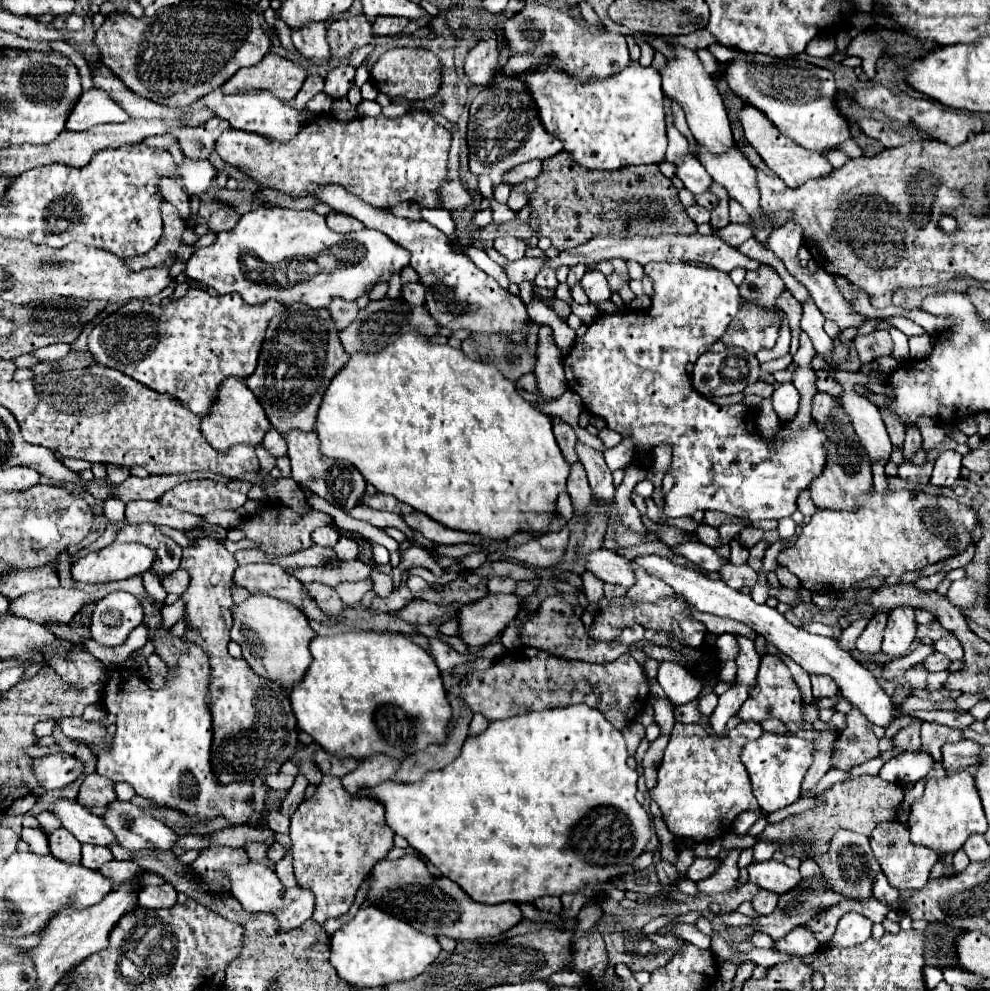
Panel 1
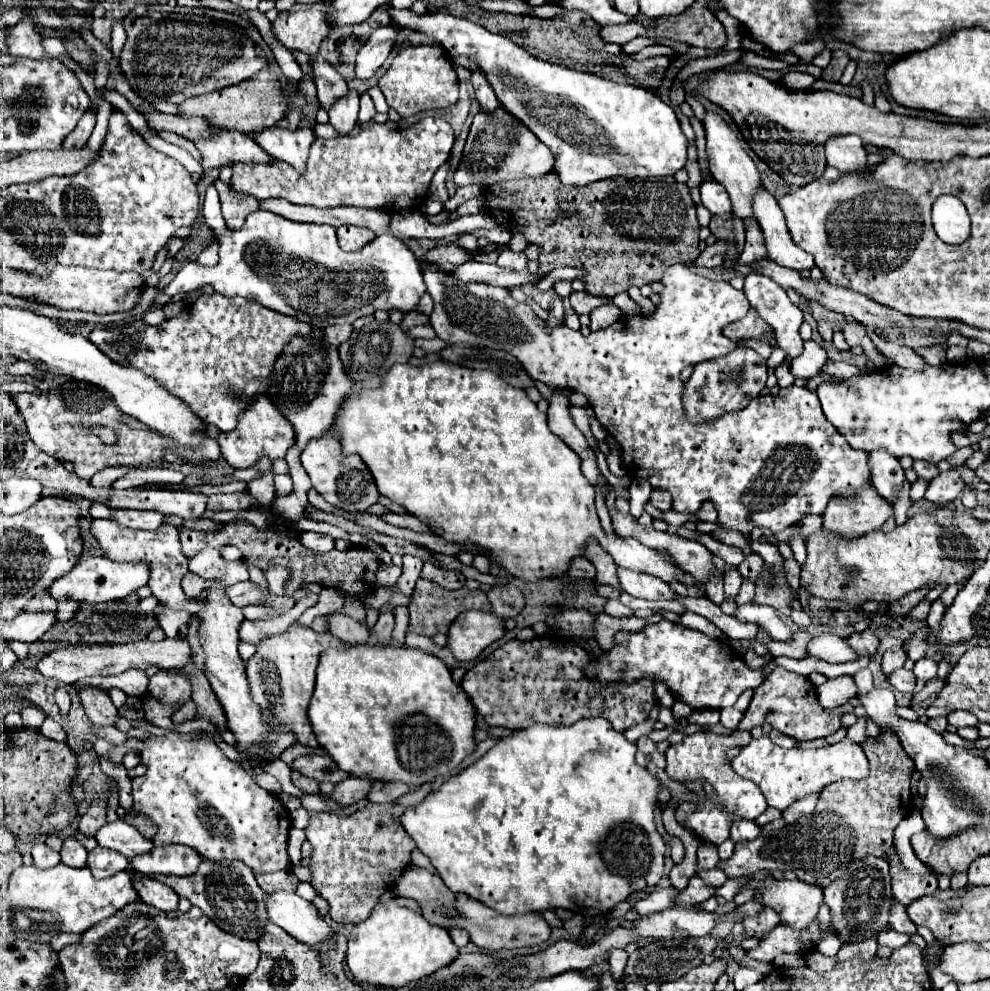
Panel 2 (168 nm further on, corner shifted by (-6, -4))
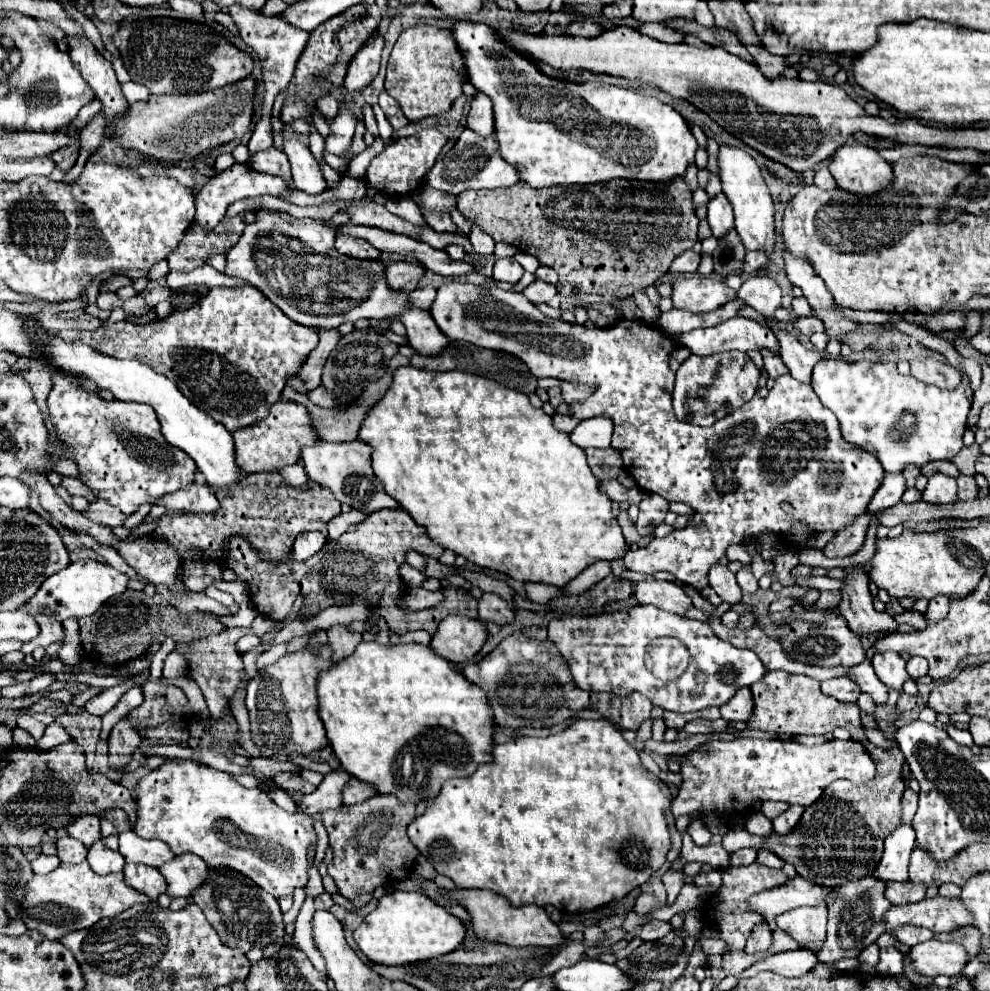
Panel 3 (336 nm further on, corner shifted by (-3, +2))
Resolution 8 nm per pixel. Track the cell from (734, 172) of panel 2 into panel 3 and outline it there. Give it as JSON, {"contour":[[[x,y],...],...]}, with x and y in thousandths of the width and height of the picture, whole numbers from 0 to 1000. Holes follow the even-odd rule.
{"contour":[[[726,145],[726,182],[730,186],[730,194],[734,196],[740,214],[742,214],[742,232],[746,234],[755,252],[771,250],[779,256],[783,248],[783,226],[781,226],[781,202],[775,192],[775,186],[769,178],[769,170],[765,163],[753,153],[736,145]]]}

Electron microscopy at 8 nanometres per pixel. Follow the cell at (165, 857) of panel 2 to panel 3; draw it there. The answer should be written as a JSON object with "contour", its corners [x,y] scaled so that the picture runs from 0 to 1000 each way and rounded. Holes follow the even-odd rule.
{"contour":[[[183,862],[159,876],[169,888],[169,902],[173,906],[191,906],[209,886],[209,872],[197,862]]]}

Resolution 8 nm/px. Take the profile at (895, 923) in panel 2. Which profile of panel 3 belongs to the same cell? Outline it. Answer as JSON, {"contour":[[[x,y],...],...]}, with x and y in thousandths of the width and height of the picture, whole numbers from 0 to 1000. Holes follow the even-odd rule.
{"contour":[[[914,932],[914,934],[904,936],[904,938],[902,938],[902,945],[904,945],[908,951],[916,953],[916,955],[924,955],[924,953],[928,953],[928,951],[934,951],[934,949],[944,947],[944,942],[942,942],[940,938],[928,936],[928,934],[922,934],[922,932]]]}

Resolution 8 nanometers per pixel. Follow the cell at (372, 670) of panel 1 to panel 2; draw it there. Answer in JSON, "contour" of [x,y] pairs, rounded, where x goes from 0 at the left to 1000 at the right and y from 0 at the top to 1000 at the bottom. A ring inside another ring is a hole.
{"contour":[[[354,652],[329,656],[319,676],[319,696],[311,714],[323,753],[347,779],[374,783],[374,787],[426,793],[442,783],[457,781],[481,757],[479,712],[457,686],[453,672],[438,660],[400,652]]]}

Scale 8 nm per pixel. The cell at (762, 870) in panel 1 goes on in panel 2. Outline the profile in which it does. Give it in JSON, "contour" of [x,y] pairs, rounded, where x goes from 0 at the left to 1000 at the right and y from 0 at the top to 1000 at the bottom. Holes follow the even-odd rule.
{"contour":[[[774,886],[772,898],[764,900],[764,908],[782,916],[788,922],[788,932],[810,938],[824,928],[832,904],[828,894],[820,894],[810,888]]]}

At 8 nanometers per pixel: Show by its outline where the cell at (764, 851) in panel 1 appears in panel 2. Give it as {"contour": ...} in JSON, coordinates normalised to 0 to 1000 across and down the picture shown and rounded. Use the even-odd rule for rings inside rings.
{"contour":[[[733,888],[727,896],[723,896],[723,900],[721,900],[721,904],[725,906],[725,904],[731,904],[735,910],[739,910],[739,906],[743,904],[743,900],[747,898],[752,894],[752,890],[743,890],[743,888]]]}

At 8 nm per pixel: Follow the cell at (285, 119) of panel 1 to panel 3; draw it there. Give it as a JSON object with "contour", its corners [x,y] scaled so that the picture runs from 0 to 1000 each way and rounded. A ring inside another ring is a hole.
{"contour":[[[300,137],[288,139],[286,153],[290,155],[290,159],[294,163],[296,188],[300,192],[306,192],[310,196],[324,196],[330,192],[330,186],[328,186],[328,180],[322,172],[320,161],[316,159],[314,151]]]}

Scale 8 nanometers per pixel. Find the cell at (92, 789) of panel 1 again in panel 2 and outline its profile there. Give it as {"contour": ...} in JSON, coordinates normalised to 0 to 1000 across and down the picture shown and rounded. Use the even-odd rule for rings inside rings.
{"contour":[[[95,809],[89,815],[89,819],[83,823],[79,838],[85,844],[95,844],[95,840],[99,840],[99,836],[103,836],[103,831],[107,831],[107,813],[105,813],[105,809]]]}

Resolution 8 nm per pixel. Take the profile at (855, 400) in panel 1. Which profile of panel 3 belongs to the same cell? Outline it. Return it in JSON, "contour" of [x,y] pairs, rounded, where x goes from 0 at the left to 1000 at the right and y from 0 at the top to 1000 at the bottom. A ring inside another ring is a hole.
{"contour":[[[894,476],[890,490],[886,492],[886,496],[882,498],[882,503],[878,507],[878,515],[880,517],[888,517],[892,513],[908,509],[914,492],[916,490],[914,490],[912,478],[898,478],[898,476]]]}

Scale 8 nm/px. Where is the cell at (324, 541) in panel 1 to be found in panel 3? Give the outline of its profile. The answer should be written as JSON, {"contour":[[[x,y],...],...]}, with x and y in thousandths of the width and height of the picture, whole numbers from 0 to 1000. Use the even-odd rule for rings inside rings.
{"contour":[[[304,537],[296,549],[296,561],[300,565],[310,565],[328,551],[330,543],[324,537]]]}

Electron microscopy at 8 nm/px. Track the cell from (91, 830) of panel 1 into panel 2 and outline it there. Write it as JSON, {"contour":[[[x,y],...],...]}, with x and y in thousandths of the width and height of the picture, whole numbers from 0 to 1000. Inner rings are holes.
{"contour":[[[119,827],[115,831],[105,831],[99,838],[97,848],[103,856],[117,858],[117,860],[125,862],[129,868],[133,868],[139,862],[147,862],[156,856],[156,852],[152,848],[141,844],[141,840],[135,834],[127,831],[125,827]]]}

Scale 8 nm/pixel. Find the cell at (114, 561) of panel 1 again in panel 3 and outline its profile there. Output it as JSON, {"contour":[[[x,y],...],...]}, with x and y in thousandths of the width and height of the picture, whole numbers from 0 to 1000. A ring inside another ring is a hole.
{"contour":[[[78,565],[78,567],[72,567],[68,573],[64,573],[62,577],[56,577],[54,581],[49,581],[43,587],[43,591],[37,595],[35,603],[31,603],[31,607],[27,607],[21,616],[27,620],[49,618],[49,620],[56,620],[60,628],[64,628],[66,624],[92,622],[106,605],[110,605],[112,601],[124,599],[128,595],[128,587],[130,587],[130,581],[110,569],[96,567],[96,565]]]}

